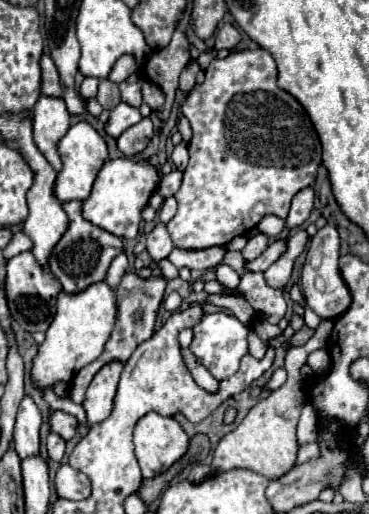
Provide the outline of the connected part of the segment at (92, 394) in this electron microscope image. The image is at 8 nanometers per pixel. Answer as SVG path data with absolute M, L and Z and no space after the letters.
M108 362L104 368L100 368L100 372L90 382L86 390L86 398L82 402L90 424L102 422L112 414L112 404L114 404L122 366L124 366L122 362Z

